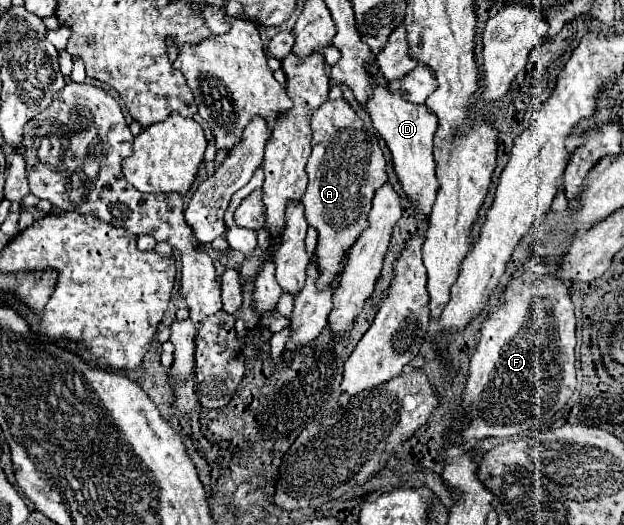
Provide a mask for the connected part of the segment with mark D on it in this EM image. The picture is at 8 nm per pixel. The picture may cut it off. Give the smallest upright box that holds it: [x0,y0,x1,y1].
[366,66,438,218]

